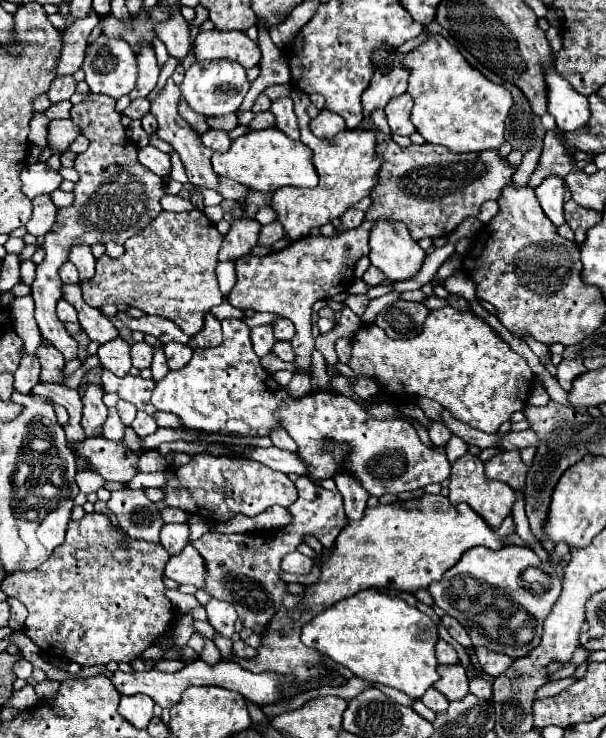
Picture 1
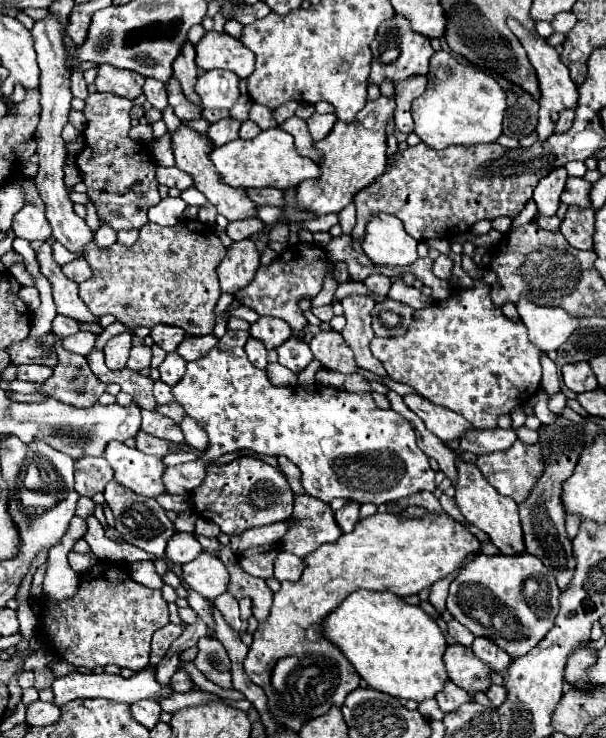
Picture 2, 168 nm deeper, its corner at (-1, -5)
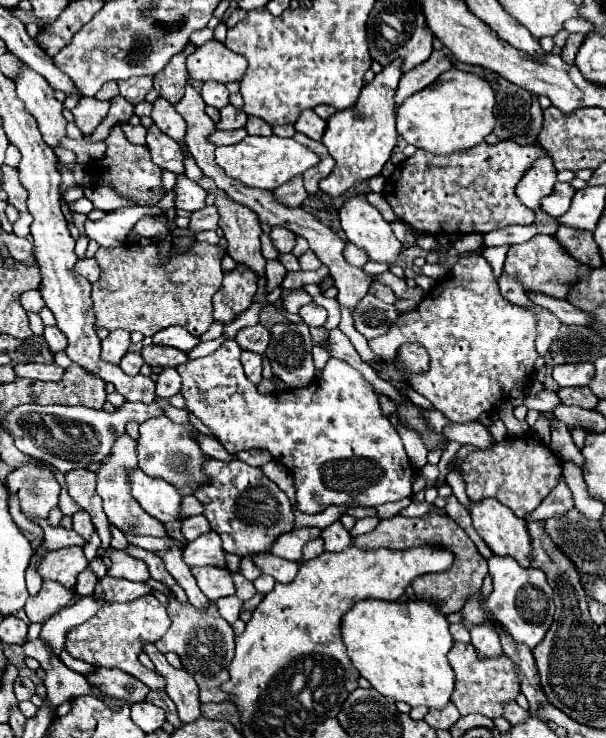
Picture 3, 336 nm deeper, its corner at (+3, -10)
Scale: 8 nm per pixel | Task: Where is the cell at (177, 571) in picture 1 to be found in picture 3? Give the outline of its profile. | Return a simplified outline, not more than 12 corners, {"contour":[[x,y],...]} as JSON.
{"contour":[[219,567],[191,569],[207,599],[235,593],[233,575]]}

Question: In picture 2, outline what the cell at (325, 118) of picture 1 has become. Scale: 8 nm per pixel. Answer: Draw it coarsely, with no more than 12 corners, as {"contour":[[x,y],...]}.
{"contour":[[335,114],[307,120],[311,138],[323,140],[337,122]]}

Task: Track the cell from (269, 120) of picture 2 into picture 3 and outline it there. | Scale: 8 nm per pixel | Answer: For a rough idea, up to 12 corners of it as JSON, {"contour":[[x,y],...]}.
{"contour":[[249,117],[249,135],[271,135],[271,127],[259,117]]}

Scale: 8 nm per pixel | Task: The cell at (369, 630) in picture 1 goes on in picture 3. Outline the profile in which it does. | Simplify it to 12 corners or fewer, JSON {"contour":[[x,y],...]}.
{"contour":[[359,601],[341,637],[381,695],[443,709],[453,637],[435,601]]}

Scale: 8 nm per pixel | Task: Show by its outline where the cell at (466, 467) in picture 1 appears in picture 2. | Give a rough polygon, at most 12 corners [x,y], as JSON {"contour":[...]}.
{"contour":[[457,456],[455,504],[503,554],[525,550],[515,500]]}

